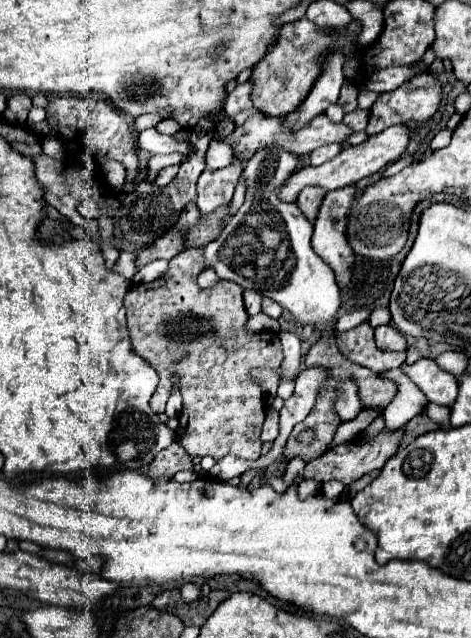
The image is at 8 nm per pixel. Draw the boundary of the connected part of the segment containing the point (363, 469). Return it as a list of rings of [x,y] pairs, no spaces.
[[[404,427],[400,429],[382,429],[372,441],[366,441],[362,445],[352,445],[352,443],[344,443],[344,445],[338,445],[334,447],[332,451],[326,451],[322,457],[310,461],[304,469],[304,479],[314,479],[318,483],[324,483],[324,481],[332,481],[332,479],[338,479],[342,481],[344,485],[350,485],[352,481],[360,479],[362,475],[370,473],[370,471],[376,471],[376,469],[382,469],[384,463],[398,451],[400,443],[402,443],[402,437],[404,437]]]

